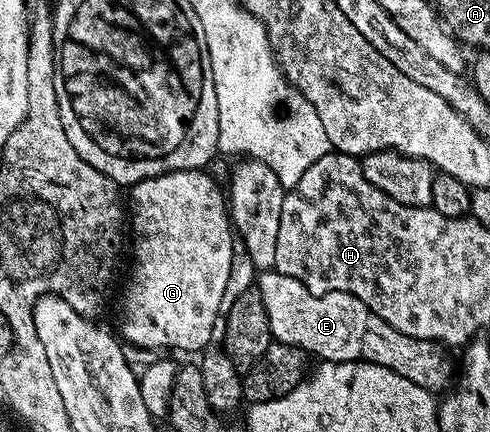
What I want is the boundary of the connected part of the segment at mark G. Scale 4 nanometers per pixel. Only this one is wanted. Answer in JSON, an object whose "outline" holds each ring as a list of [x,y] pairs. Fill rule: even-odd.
{"outline":[[[205,169],[201,170],[174,170],[171,174],[161,174],[160,176],[156,176],[155,178],[145,178],[142,182],[135,182],[133,186],[129,187],[128,190],[128,226],[134,229],[134,271],[130,274],[130,287],[126,290],[126,311],[122,314],[122,334],[121,337],[125,339],[127,343],[131,346],[143,346],[144,348],[148,348],[149,350],[157,350],[159,352],[165,351],[164,348],[167,346],[170,350],[198,350],[197,352],[202,352],[207,349],[211,345],[210,337],[215,337],[216,334],[216,326],[214,330],[214,321],[216,323],[219,321],[220,315],[224,310],[224,303],[228,298],[228,291],[230,289],[230,273],[232,272],[232,260],[234,259],[234,252],[236,249],[236,235],[232,229],[232,219],[230,216],[230,212],[228,209],[228,198],[224,193],[223,187],[222,190],[220,187],[214,183],[214,178],[207,172]]]}

